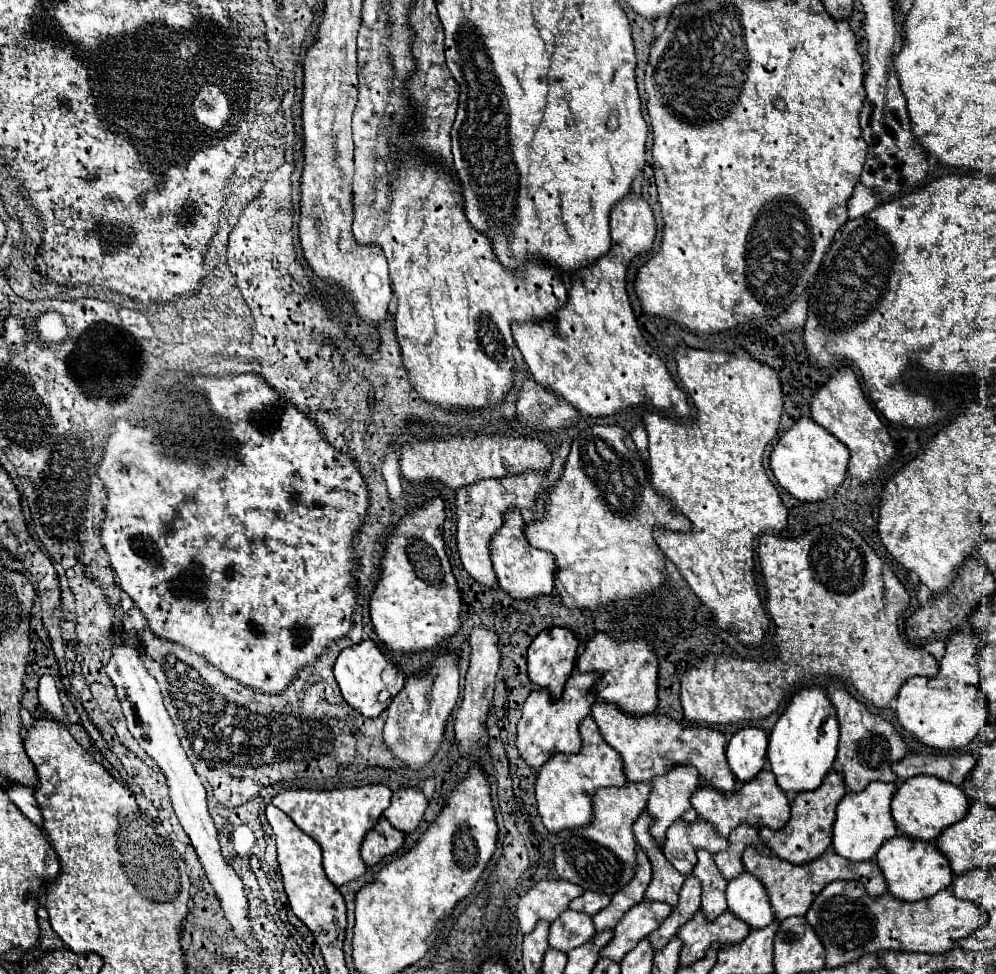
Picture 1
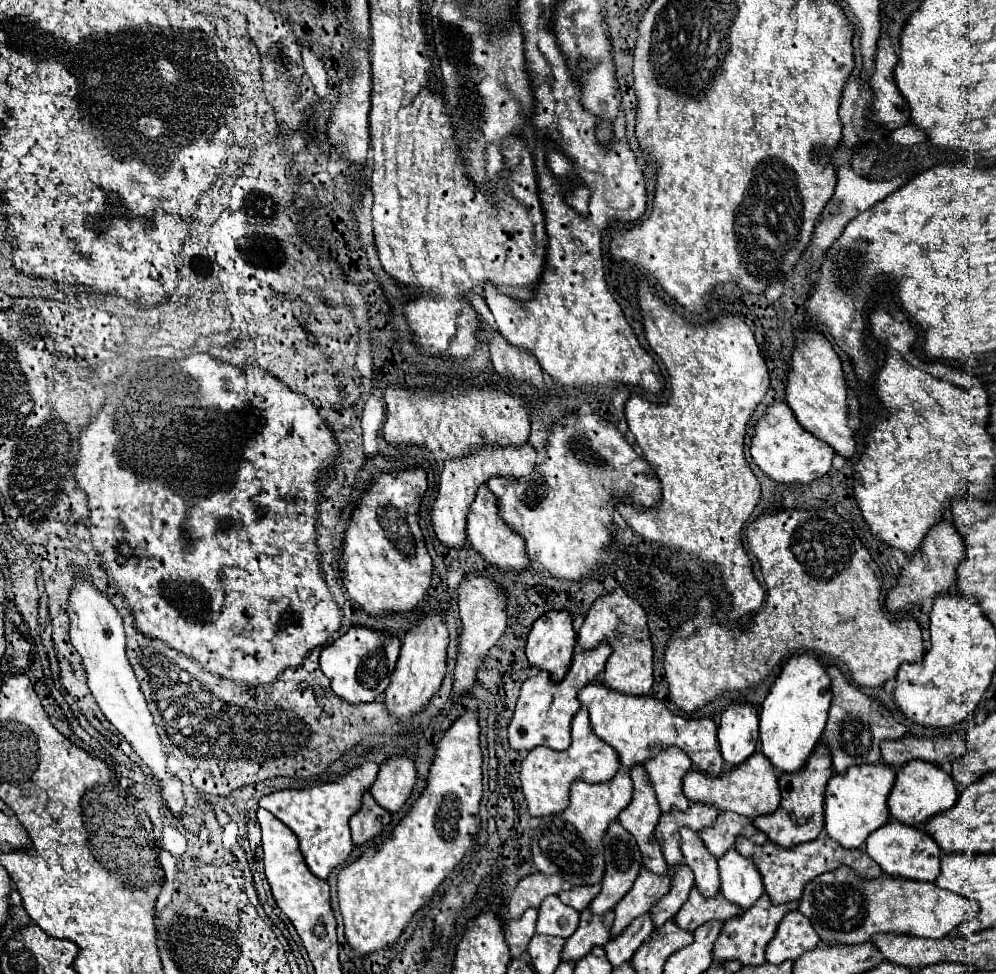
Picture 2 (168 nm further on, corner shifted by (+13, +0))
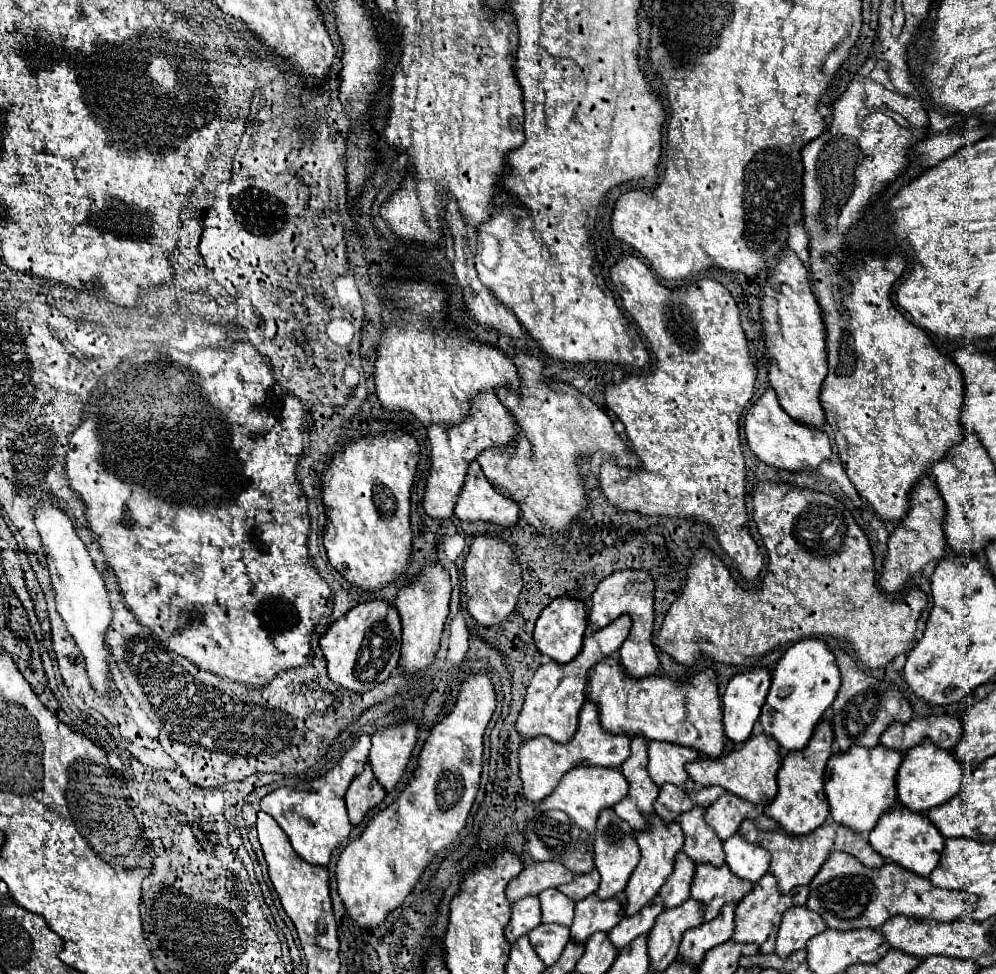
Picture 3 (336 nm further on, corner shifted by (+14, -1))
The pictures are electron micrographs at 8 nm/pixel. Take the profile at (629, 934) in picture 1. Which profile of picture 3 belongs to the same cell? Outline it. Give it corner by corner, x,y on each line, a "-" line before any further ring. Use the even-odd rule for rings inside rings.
654,813
648,815
648,829
644,831
636,831
636,843
640,847
640,853
642,853
642,859
638,863
638,867
632,871
630,875
630,881
626,885
626,897
628,897
628,903
624,907
626,915
636,915
642,907
646,907
654,895
660,891
660,887
664,885
664,881
668,879
668,875
672,873
674,869
674,857
676,853
682,849
684,845
684,833
680,829
678,823
670,823
668,827
662,823
660,817
656,817

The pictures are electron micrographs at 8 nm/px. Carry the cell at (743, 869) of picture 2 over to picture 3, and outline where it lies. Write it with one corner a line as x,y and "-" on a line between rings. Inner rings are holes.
734,833
724,841
726,863
734,875
756,883
762,875
768,873
770,855
764,847
746,841
740,833

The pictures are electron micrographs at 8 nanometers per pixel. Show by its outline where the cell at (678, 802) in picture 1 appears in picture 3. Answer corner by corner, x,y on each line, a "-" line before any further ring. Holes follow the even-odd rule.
650,741
648,745
648,771
658,783
674,783
684,791
694,789
694,781
688,777
684,765
698,759
698,751
690,747
680,747
668,741

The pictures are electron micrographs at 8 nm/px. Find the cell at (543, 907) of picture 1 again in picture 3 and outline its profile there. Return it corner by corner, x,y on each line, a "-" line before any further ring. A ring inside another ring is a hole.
538,861
530,863
522,869
518,877
514,877
506,885
506,897
508,901
522,899
526,895
538,895
548,887
558,887
562,883
570,883
574,879
574,873
566,869
560,861

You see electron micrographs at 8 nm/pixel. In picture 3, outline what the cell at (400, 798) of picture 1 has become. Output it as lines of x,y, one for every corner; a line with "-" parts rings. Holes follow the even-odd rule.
406,719
398,725
388,725
374,731
370,747
370,765
376,779
390,791
402,777
406,763
416,745
416,719

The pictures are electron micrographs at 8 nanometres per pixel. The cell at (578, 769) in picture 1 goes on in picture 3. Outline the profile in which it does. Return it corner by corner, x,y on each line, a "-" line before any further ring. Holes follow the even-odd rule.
586,701
580,713
580,723
576,735
568,743
554,743
550,737
532,737
526,739
518,751
520,757
520,777
524,781
524,795
528,801
540,803
546,799
562,775
576,765
594,765
594,767
620,767
630,755
630,737
612,735
602,729
598,707
592,701

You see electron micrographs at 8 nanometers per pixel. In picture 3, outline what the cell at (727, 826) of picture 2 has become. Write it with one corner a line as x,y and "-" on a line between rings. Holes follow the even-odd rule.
730,791
720,795
720,799
716,799
716,803
712,803
706,811
706,823
718,833
720,839
728,839
730,835
734,835
744,819
752,819
756,827
764,831
780,829
780,823
764,815
764,809
760,805
746,803

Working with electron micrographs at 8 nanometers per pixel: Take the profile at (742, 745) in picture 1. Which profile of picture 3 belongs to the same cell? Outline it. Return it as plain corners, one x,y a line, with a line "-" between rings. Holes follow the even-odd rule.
766,667
736,673
722,695
724,729
732,741
746,741
760,717
762,705
770,689
770,671

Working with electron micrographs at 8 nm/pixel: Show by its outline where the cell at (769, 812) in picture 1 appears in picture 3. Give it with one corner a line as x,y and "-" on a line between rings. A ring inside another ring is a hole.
758,733
758,735
750,735
748,741
744,741
742,745
738,745
736,749
732,749
730,753
726,753
718,759
704,757
704,759
688,763
686,771
698,787
720,785
726,791
732,791
734,795
738,795
754,805
768,805
778,793
776,773
778,773
780,765
782,765
782,751
780,751
776,739
770,739
770,735
766,735
766,733

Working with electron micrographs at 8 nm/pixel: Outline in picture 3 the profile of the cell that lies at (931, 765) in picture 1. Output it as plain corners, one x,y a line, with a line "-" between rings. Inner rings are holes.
926,715
914,717
908,723
894,721
880,743
888,749
896,749
906,753
910,747
922,743
922,739
930,739
938,747
952,751
962,735
962,723
954,715

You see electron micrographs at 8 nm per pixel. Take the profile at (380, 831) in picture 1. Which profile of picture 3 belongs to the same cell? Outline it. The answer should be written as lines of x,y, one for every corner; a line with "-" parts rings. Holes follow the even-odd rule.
370,763
364,765
364,771
356,775
346,791
346,807
352,825
358,825
368,809
376,807
384,799
384,787
376,781

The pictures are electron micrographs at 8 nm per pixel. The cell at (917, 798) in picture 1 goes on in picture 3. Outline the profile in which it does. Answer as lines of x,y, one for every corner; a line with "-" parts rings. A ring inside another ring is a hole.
924,739
920,745
912,747
912,751
908,751
904,755
904,761
900,765
898,771
898,779
896,779
896,787
898,787
898,801
918,813
930,811
936,805
946,803
948,799
952,799
962,783
962,775
964,775
964,765
948,751
932,745
932,741

